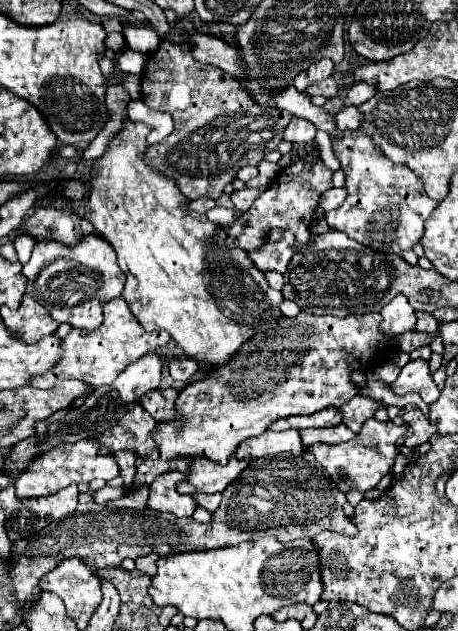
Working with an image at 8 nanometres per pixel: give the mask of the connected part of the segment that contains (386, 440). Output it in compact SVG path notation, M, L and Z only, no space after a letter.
M367 419L363 429L357 433L355 439L327 445L327 443L315 443L307 451L315 455L315 459L327 469L333 483L339 487L339 491L347 493L349 489L357 489L361 493L373 489L391 469L397 457L397 441L405 437L407 427L395 425L393 421L379 421L379 419Z

